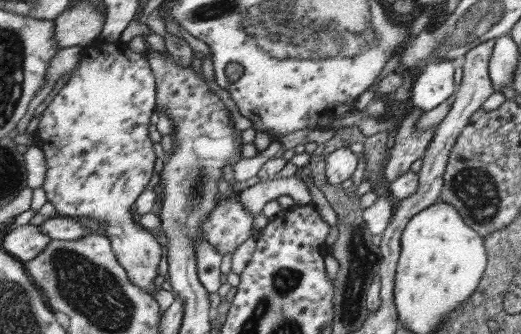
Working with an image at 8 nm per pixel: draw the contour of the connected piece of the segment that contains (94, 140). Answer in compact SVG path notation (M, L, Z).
M98 39L90 46L86 46L81 52L80 62L77 65L77 70L69 76L69 80L65 82L65 85L55 96L53 100L47 104L47 108L42 113L41 120L36 122L33 129L36 134L36 140L40 149L45 155L46 171L43 190L45 190L45 196L48 202L54 207L56 212L63 217L76 217L79 218L91 218L95 222L105 222L101 224L105 235L111 242L112 251L115 253L119 264L127 271L127 276L132 280L133 284L141 287L145 292L155 295L155 288L153 286L153 280L157 274L157 268L159 262L161 262L160 244L153 236L152 232L148 229L144 229L139 223L133 221L133 214L131 214L131 207L137 200L137 197L146 189L148 185L153 184L156 180L156 174L153 170L155 168L155 150L153 149L153 140L149 137L149 121L156 110L156 80L153 77L153 72L149 68L149 62L147 62L146 54L134 52L123 42L107 43Z

